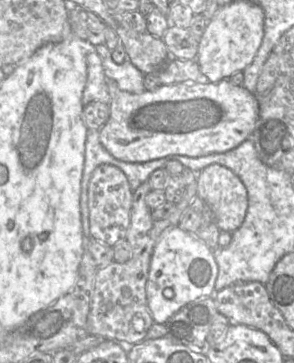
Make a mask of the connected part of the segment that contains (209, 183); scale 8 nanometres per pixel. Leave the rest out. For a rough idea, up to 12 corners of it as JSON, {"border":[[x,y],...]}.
{"border":[[211,164],[196,177],[198,198],[222,231],[245,217],[246,189]]}

